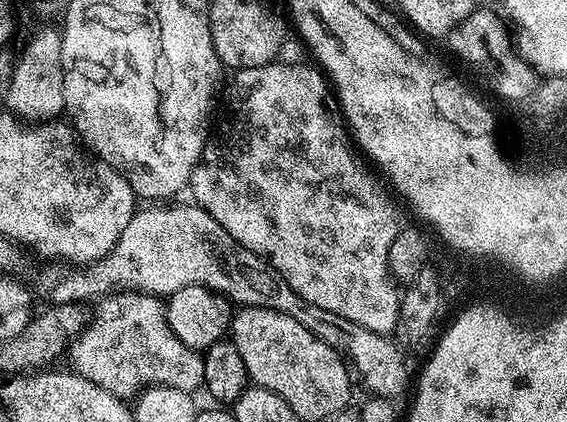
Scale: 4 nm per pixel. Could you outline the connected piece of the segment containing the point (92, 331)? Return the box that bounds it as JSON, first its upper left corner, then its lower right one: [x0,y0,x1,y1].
[67,292,204,400]

